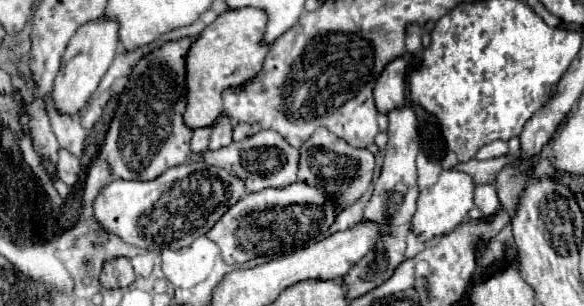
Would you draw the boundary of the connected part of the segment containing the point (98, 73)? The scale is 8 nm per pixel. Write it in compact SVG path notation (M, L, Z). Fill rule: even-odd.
M98 18L88 24L82 24L76 34L72 36L64 58L60 66L60 74L54 80L54 90L52 90L52 100L54 106L64 112L64 114L78 114L78 110L88 102L88 98L96 92L102 76L110 68L118 46L120 46L120 24L118 20L112 18Z

